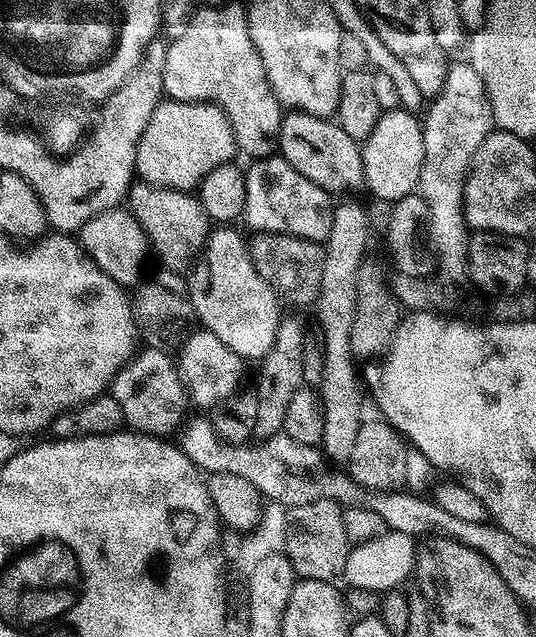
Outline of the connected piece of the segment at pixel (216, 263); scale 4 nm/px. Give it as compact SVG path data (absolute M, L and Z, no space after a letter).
M231 224L212 229L197 261L190 267L187 293L194 317L204 330L213 332L225 348L244 360L262 360L273 348L281 317L281 299L275 289L257 272L251 259L248 239L242 238Z

